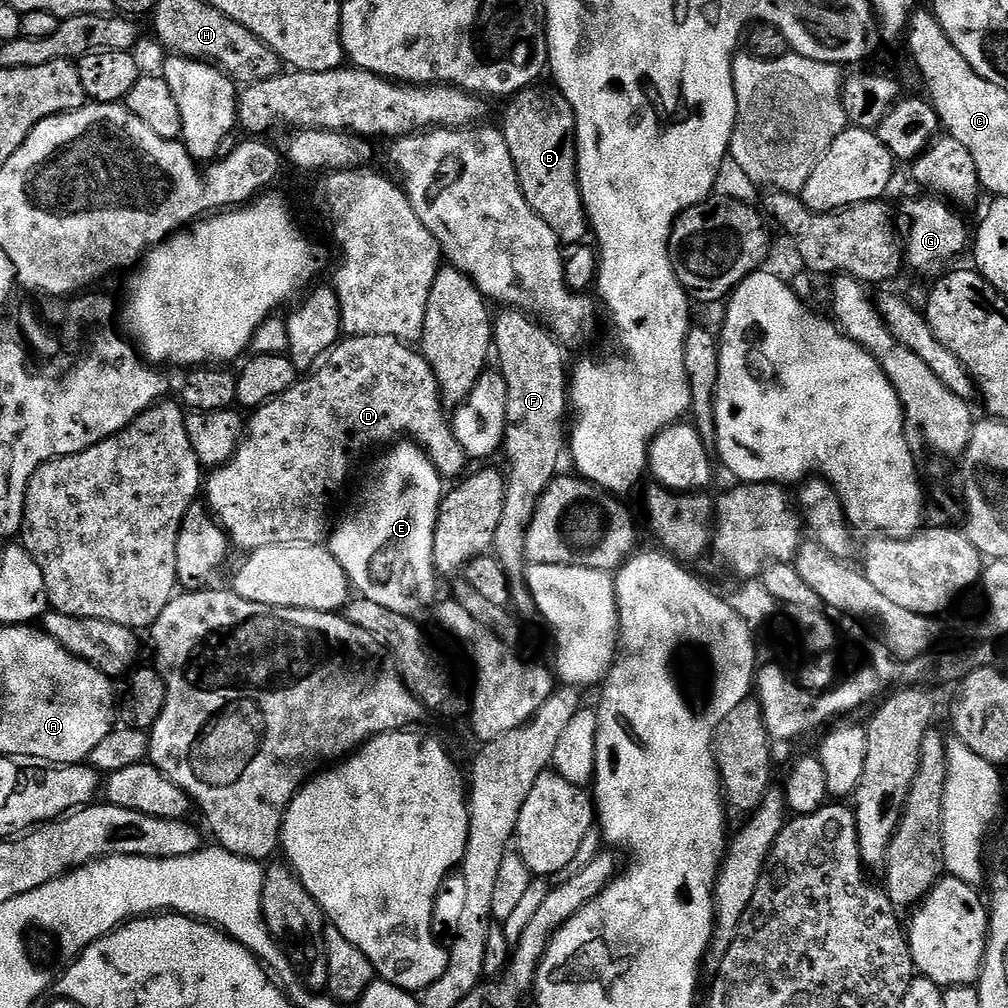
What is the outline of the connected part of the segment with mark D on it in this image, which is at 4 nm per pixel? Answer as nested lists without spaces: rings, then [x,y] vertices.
[[[348,336],[341,339],[340,343],[334,345],[328,351],[328,355],[311,372],[303,378],[297,379],[296,384],[290,386],[290,390],[286,390],[286,394],[278,394],[278,398],[266,402],[249,416],[252,417],[249,420],[247,417],[246,431],[243,433],[240,443],[237,444],[236,451],[220,468],[211,469],[202,484],[202,496],[206,501],[208,511],[216,517],[229,541],[235,547],[237,544],[238,547],[244,548],[243,550],[278,546],[279,544],[323,545],[330,532],[328,511],[332,508],[332,499],[335,498],[336,491],[347,482],[348,475],[352,472],[352,444],[384,444],[387,440],[396,442],[407,437],[409,441],[422,446],[442,477],[456,476],[455,478],[460,478],[465,475],[466,457],[462,446],[458,446],[458,438],[452,432],[450,416],[445,409],[444,401],[440,398],[438,378],[434,378],[434,370],[430,370],[430,362],[426,362],[426,358],[415,347],[409,346],[403,340],[396,340],[392,336]]]

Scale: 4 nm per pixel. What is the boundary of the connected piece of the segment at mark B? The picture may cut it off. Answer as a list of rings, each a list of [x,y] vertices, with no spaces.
[[[533,86],[507,101],[502,131],[526,202],[560,237],[561,245],[576,246],[590,232],[576,177],[576,119],[570,102],[555,87]]]

